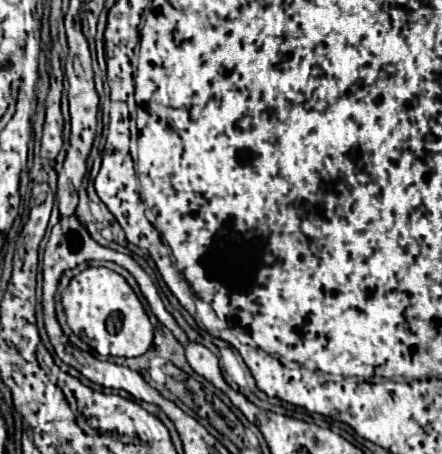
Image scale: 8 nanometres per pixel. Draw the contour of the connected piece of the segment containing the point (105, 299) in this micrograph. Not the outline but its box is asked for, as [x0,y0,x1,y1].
[62,266,154,358]

